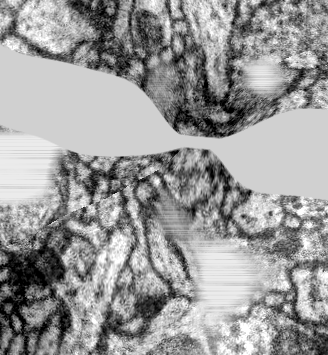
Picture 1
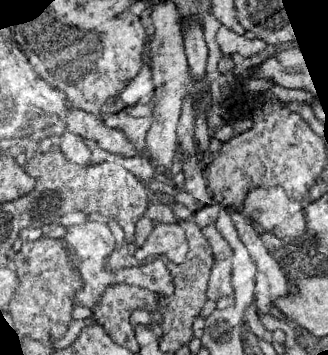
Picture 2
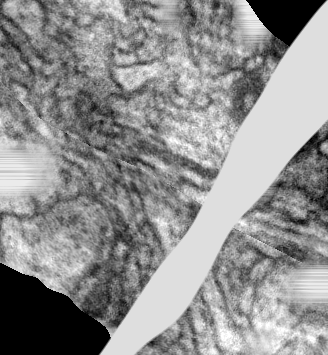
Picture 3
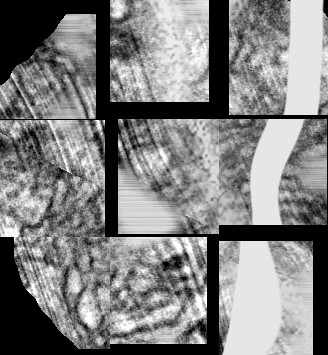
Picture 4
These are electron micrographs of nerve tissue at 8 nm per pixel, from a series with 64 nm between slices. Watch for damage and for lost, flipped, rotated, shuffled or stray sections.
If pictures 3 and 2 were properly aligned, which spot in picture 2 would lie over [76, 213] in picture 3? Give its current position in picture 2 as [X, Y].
[234, 181]

